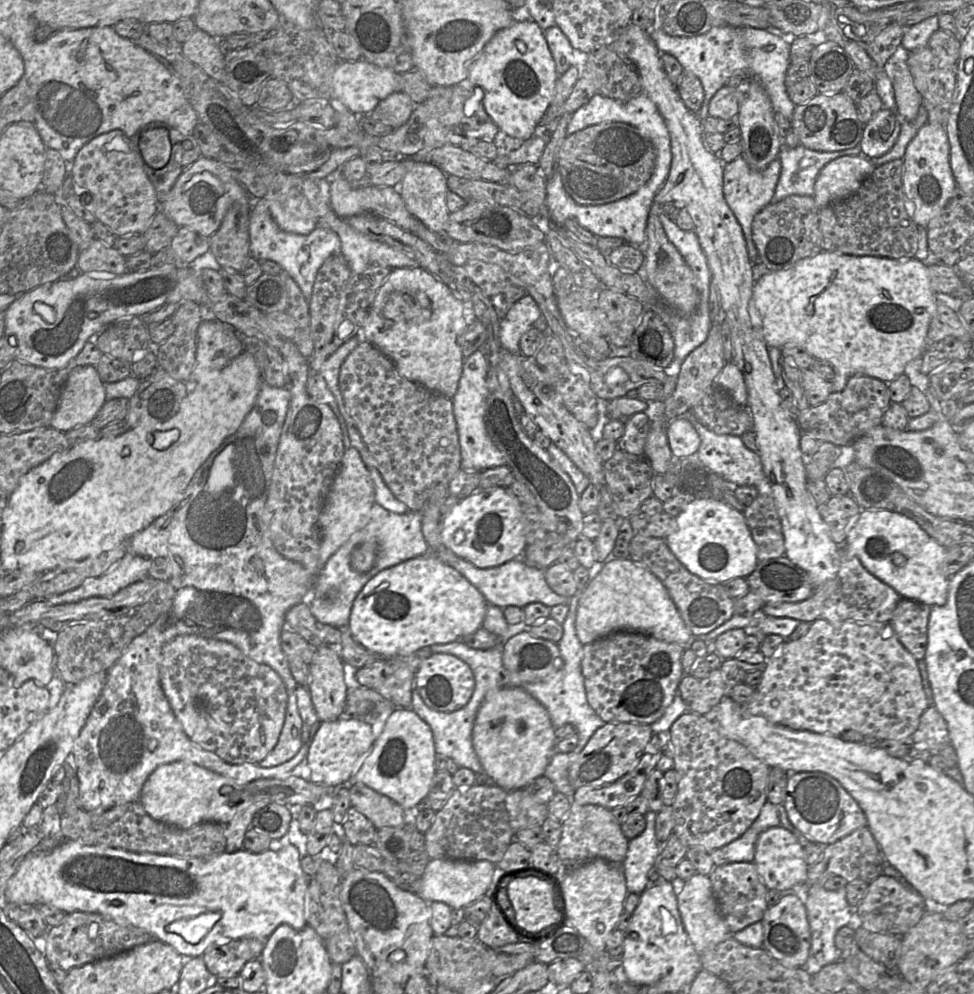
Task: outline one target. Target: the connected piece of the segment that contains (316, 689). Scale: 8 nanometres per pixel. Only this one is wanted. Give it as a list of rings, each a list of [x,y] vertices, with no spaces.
[[[334,647],[315,648],[309,664],[308,691],[319,721],[334,721],[342,716],[346,706],[348,687],[345,683],[344,663]]]

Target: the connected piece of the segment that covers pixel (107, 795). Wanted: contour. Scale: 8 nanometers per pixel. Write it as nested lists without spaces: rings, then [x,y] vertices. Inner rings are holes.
[[[261,381],[255,403],[249,414],[245,417],[241,427],[236,433],[228,437],[221,444],[221,446],[216,449],[201,465],[201,467],[196,471],[184,493],[180,496],[179,501],[177,501],[165,514],[157,518],[148,527],[132,536],[129,539],[127,552],[125,553],[124,557],[121,560],[117,561],[115,564],[113,564],[103,575],[88,578],[81,586],[47,599],[49,604],[56,606],[79,602],[81,600],[92,597],[110,597],[118,593],[123,588],[147,578],[151,565],[155,559],[161,557],[169,558],[173,561],[173,576],[171,577],[171,579],[168,582],[160,581],[159,584],[157,584],[157,591],[154,593],[154,595],[152,595],[152,597],[137,610],[133,610],[132,612],[119,618],[101,618],[99,620],[85,621],[75,625],[70,625],[59,631],[57,634],[54,643],[55,674],[58,675],[66,685],[73,685],[91,675],[100,672],[107,672],[107,681],[103,688],[101,696],[95,703],[84,727],[82,728],[78,738],[75,741],[75,745],[72,750],[72,756],[74,758],[76,772],[79,778],[80,803],[84,809],[89,811],[104,811],[121,804],[139,801],[141,790],[148,777],[159,766],[175,761],[192,762],[213,772],[221,774],[227,778],[230,778],[238,784],[246,784],[264,778],[281,779],[290,777],[290,772],[306,758],[310,743],[303,744],[301,740],[303,721],[301,719],[297,706],[296,688],[298,684],[290,671],[289,660],[284,654],[281,647],[281,632],[284,628],[286,628],[285,614],[291,607],[301,602],[309,606],[312,602],[314,597],[313,586],[316,576],[313,576],[300,563],[285,558],[276,550],[270,535],[269,512],[267,511],[267,500],[269,496],[270,485],[272,482],[272,474],[276,460],[278,444],[289,404],[290,392],[286,387],[272,387],[265,381]],[[181,635],[197,635],[205,638],[216,639],[231,643],[236,646],[244,655],[248,656],[258,663],[265,664],[271,667],[282,678],[288,694],[288,703],[284,724],[275,748],[260,763],[227,763],[213,752],[206,751],[199,747],[185,733],[181,723],[176,718],[169,704],[169,701],[166,698],[160,683],[160,664],[162,660],[162,650],[167,643],[169,643],[177,636]]]

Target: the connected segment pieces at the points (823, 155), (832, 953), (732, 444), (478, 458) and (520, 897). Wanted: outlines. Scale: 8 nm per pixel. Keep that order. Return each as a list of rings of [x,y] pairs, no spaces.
[[[860,143],[847,150],[832,152],[810,150],[802,145],[795,148],[781,145],[778,156],[781,173],[771,203],[790,195],[814,197],[816,178],[826,164],[843,156],[859,156],[861,152]]]
[[[816,884],[805,887],[802,894],[811,932],[809,957],[802,968],[814,976],[826,965],[841,960],[841,953],[835,945],[835,935],[840,928],[857,924],[855,909],[847,901],[845,888],[830,891]]]
[[[691,409],[680,417],[688,420],[700,436],[700,447],[696,453],[696,460],[706,469],[720,475],[726,481],[737,486],[753,485],[759,494],[770,494],[761,458],[758,453],[749,450],[741,438],[729,434],[717,434],[705,427],[692,413]]]
[[[479,349],[472,353],[464,361],[457,392],[451,399],[460,445],[461,470],[465,472],[482,472],[506,465],[506,459],[492,441],[485,423],[488,371],[486,352]]]
[[[535,877],[517,878],[508,886],[517,923],[534,932],[541,932],[558,919],[553,907],[550,885]]]

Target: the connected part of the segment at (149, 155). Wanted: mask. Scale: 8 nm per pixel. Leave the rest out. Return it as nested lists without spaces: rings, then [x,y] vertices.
[[[155,128],[143,132],[139,149],[143,160],[154,169],[163,168],[171,155],[169,132],[165,128]]]

